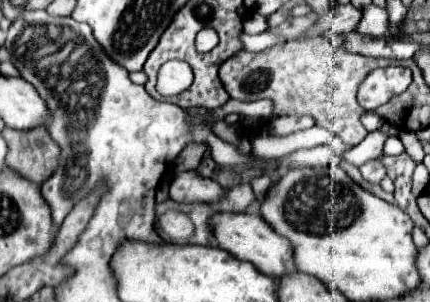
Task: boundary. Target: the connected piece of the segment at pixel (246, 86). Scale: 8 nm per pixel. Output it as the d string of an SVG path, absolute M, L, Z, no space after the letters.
M314 37L306 41L286 41L262 53L240 51L220 65L218 75L232 99L272 99L274 105L288 115L312 115L318 125L352 147L364 139L364 127L360 123L364 109L358 105L356 90L377 67L375 58L344 51L342 39Z

